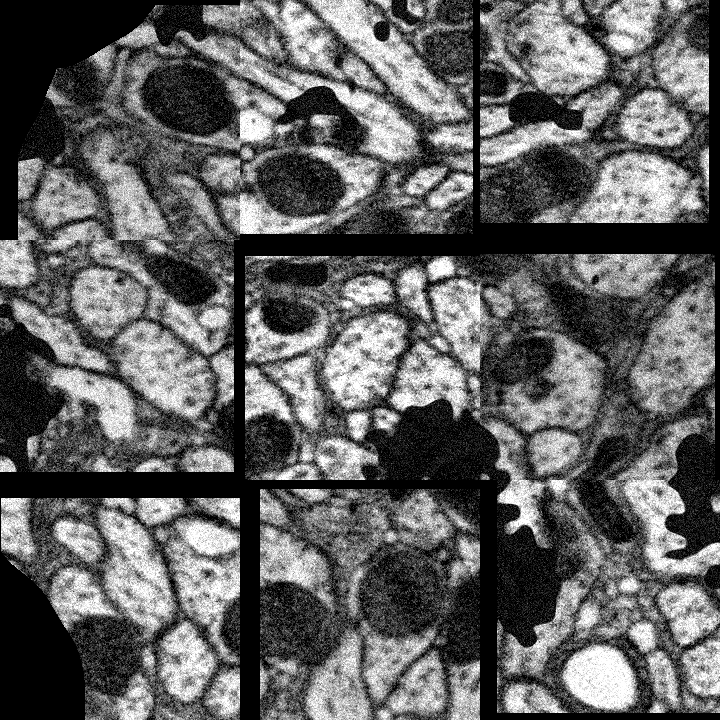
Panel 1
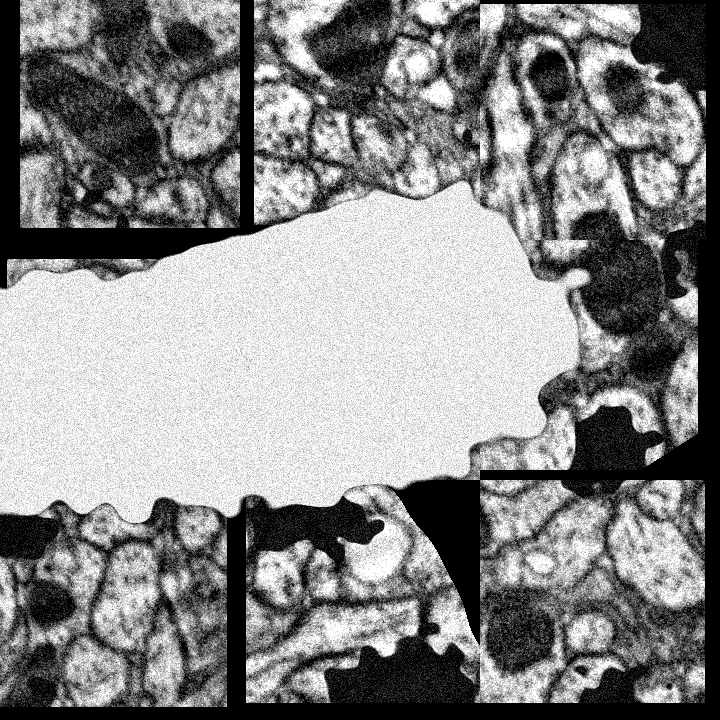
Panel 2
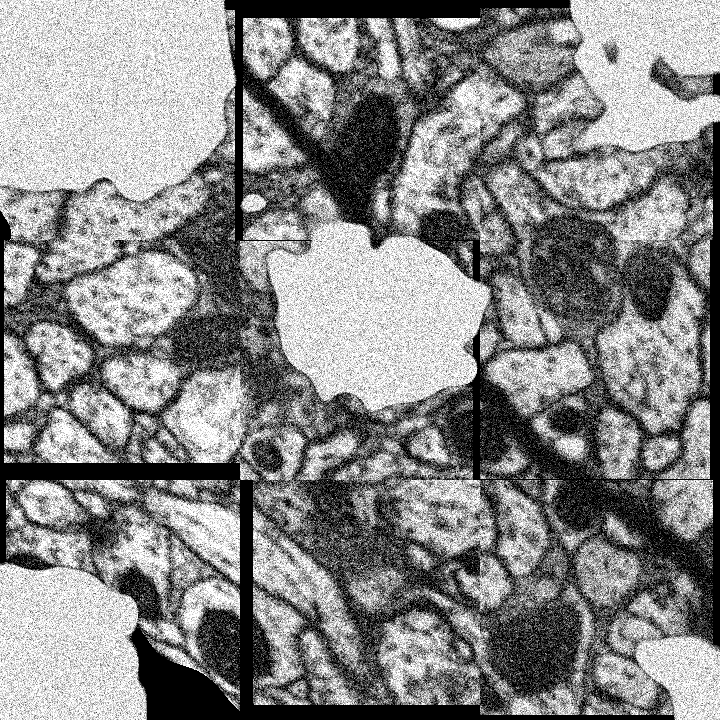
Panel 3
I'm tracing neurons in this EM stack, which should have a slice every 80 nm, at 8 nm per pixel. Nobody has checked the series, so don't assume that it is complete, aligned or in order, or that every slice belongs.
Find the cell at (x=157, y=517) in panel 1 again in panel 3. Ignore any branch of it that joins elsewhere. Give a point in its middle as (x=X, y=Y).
(x=656, y=453)

